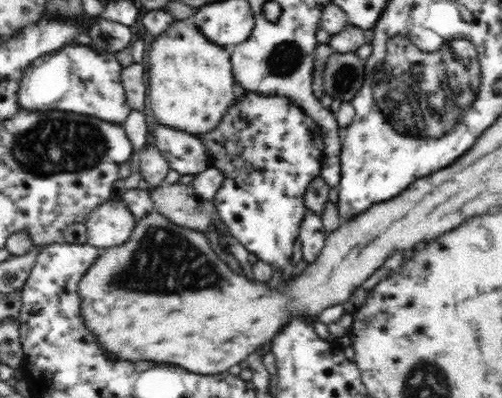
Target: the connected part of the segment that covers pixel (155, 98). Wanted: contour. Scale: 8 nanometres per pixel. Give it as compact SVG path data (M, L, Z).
M191 20L176 21L166 28L148 50L148 98L154 122L183 130L193 135L209 133L218 126L230 105L236 100L232 86L235 83L231 65L231 47L215 45L207 40L202 31Z

